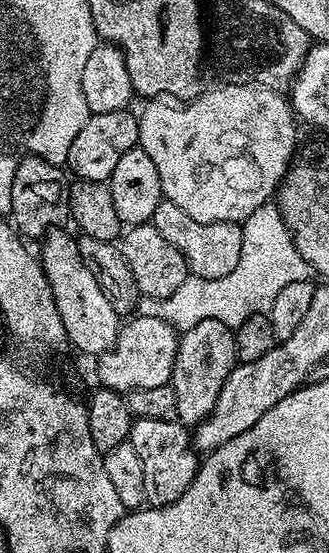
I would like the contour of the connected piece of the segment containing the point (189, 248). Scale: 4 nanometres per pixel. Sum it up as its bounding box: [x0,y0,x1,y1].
[150,199,243,279]

